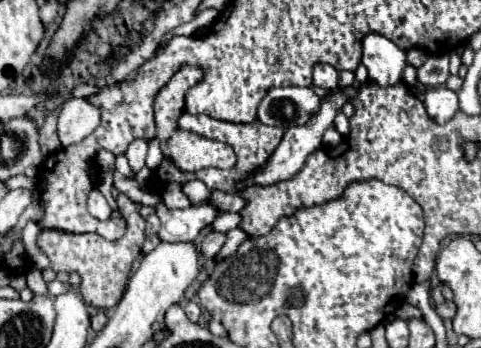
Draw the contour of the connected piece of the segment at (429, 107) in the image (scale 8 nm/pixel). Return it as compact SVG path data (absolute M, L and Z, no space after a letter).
M436 87L436 89L428 89L426 91L426 99L424 99L424 107L428 111L428 115L436 121L436 123L446 123L454 117L456 107L458 107L458 97L454 91L450 91L448 87Z

